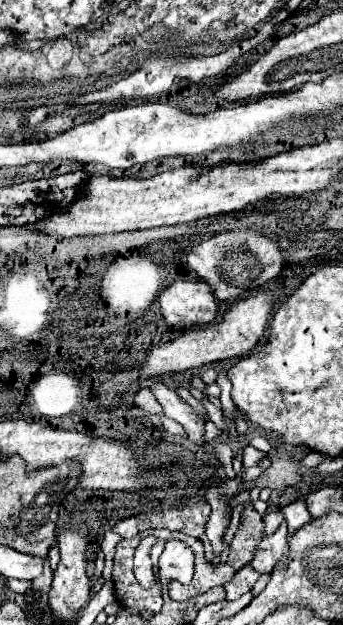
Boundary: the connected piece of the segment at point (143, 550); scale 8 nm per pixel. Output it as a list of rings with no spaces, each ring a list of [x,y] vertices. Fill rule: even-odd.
[[[154,535],[145,536],[137,550],[135,550],[133,562],[135,572],[135,578],[137,582],[143,586],[143,588],[151,588],[155,584],[155,576],[153,576],[153,564],[151,564],[151,558],[149,558],[149,552],[151,552],[151,546],[157,542],[157,538]]]

